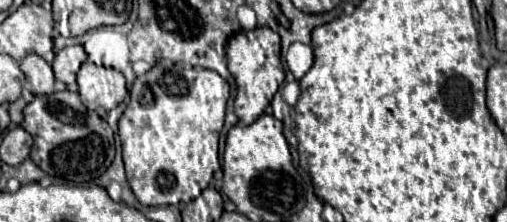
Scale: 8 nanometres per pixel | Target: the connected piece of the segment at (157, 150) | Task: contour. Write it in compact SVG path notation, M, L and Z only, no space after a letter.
M157 62L149 72L135 78L131 86L131 102L119 118L119 138L129 186L141 204L187 204L189 200L197 198L203 188L207 188L215 170L221 168L219 134L224 125L228 99L229 84L217 72L205 68Z

